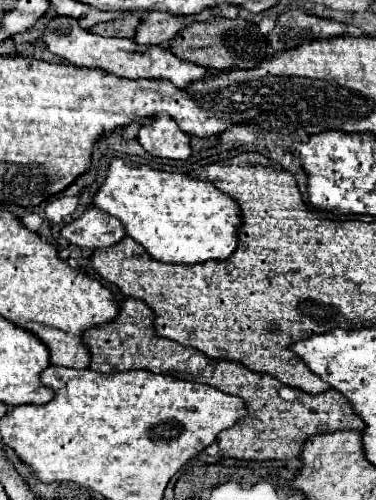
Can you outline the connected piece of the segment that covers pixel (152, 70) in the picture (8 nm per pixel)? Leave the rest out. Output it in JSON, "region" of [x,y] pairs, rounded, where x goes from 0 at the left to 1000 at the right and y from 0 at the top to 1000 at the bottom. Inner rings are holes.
{"region":[[[146,32],[114,60],[114,76],[109,84],[120,88],[125,100],[141,100],[146,112],[178,120],[194,132],[253,132],[269,136],[290,148],[306,148],[316,156],[348,156],[348,160],[370,160],[370,156],[439,156],[455,160],[471,176],[487,180],[487,172],[503,172],[508,164],[556,152],[551,136],[508,128],[497,120],[471,116],[465,108],[455,108],[444,96],[434,92],[370,92],[343,76],[274,76],[258,68],[242,68],[237,60],[210,56],[205,40],[189,32]]]}

